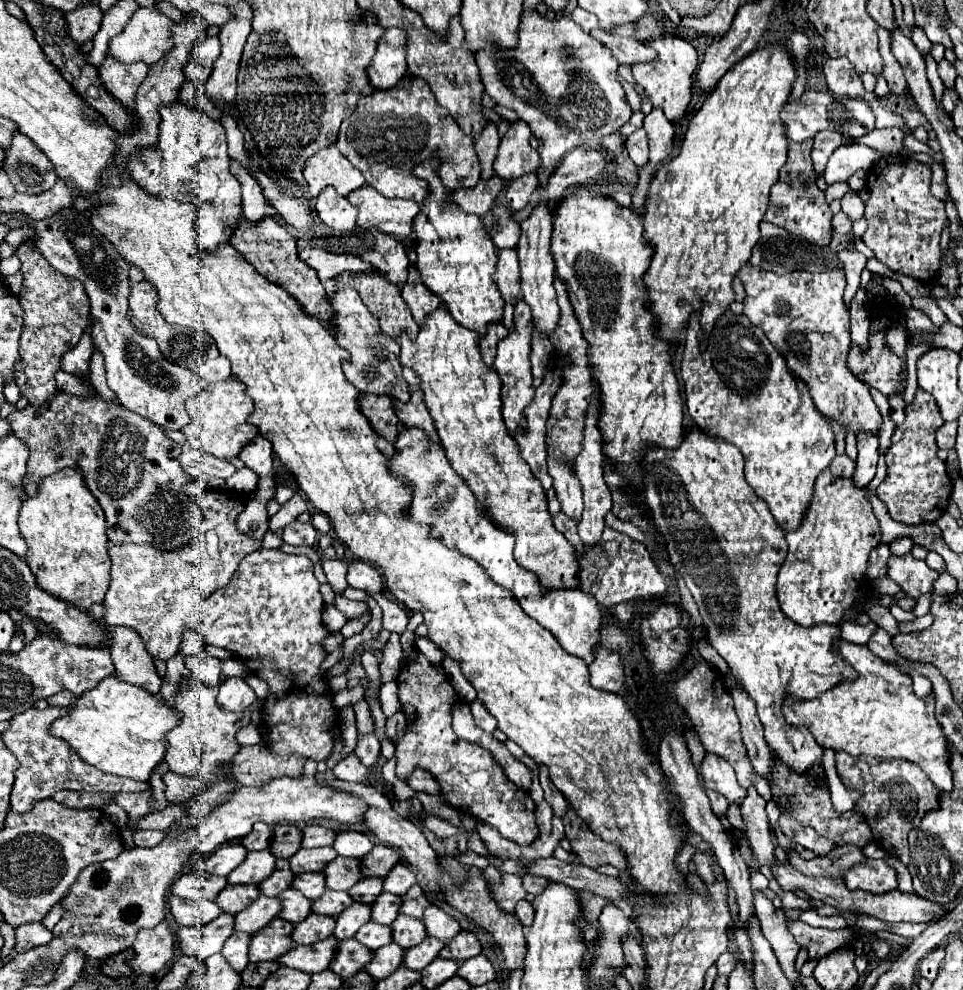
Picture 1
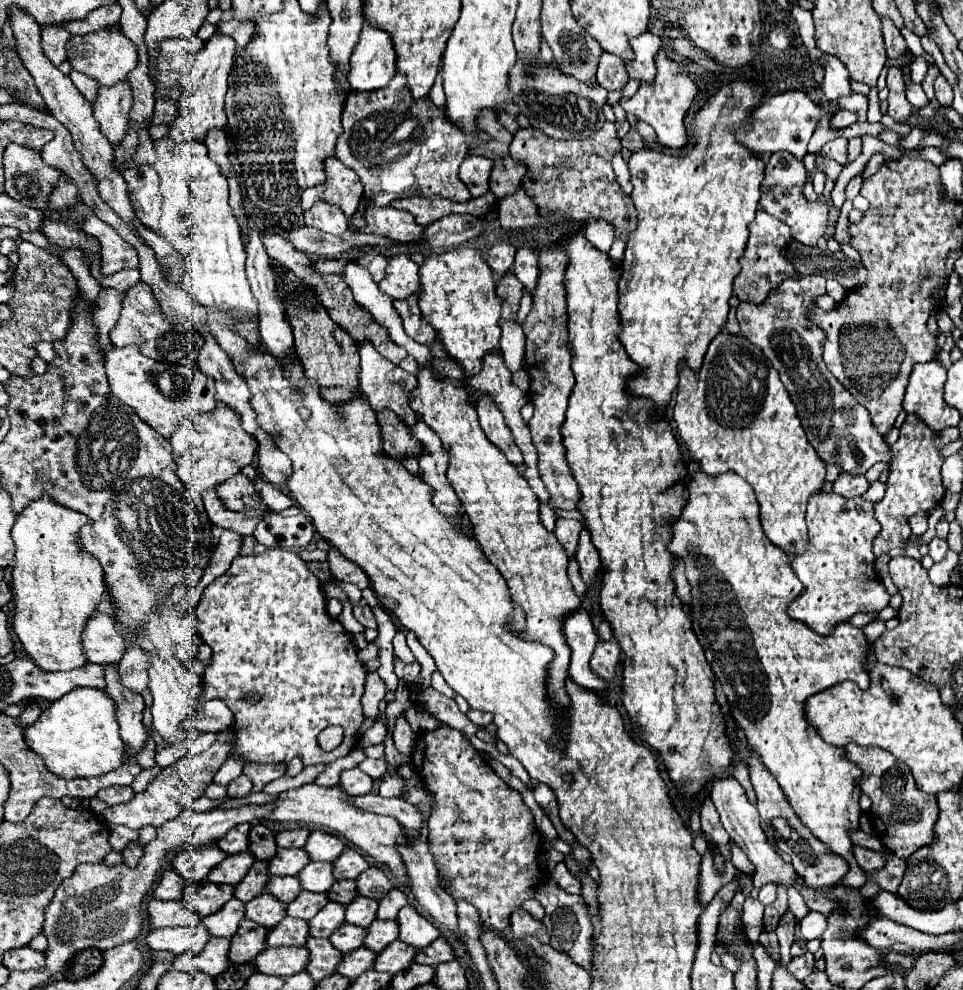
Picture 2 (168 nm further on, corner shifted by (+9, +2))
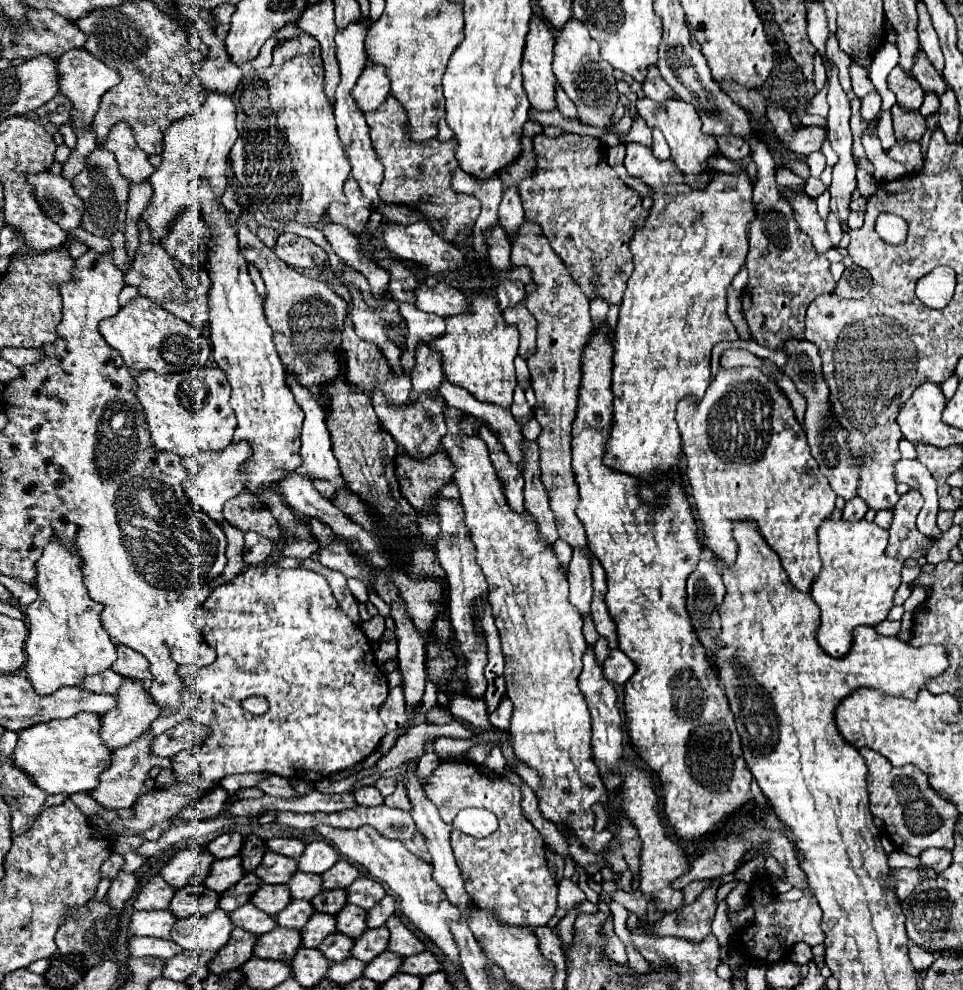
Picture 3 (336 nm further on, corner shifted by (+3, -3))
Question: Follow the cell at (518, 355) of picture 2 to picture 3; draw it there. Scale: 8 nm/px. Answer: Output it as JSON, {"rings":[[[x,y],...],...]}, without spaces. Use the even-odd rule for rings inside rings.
{"rings":[[[520,386],[514,392],[514,404],[512,404],[510,412],[516,418],[516,422],[520,422],[520,424],[526,424],[534,416],[534,410],[528,406],[528,402],[524,398],[524,390]]]}

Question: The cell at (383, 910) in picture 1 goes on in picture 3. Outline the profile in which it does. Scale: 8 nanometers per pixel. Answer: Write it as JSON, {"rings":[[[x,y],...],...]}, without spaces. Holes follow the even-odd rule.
{"rings":[[[346,904],[340,914],[336,914],[336,930],[350,936],[358,938],[366,930],[366,912],[360,906]]]}

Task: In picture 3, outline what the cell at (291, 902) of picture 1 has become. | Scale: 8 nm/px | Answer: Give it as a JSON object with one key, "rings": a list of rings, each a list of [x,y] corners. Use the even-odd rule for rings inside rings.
{"rings":[[[244,904],[240,908],[236,908],[234,912],[230,912],[230,918],[232,918],[232,924],[254,934],[254,936],[260,936],[260,934],[266,934],[268,930],[272,930],[276,926],[274,918],[268,916],[266,912],[258,910],[254,904]]]}

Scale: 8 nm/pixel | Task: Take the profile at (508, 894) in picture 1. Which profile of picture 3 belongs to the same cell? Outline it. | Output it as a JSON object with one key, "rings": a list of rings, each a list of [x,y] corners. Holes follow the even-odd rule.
{"rings":[[[448,760],[430,774],[424,790],[446,824],[452,824],[458,810],[466,806],[488,808],[500,822],[498,830],[486,838],[472,838],[458,830],[450,834],[456,864],[472,902],[484,910],[494,910],[502,922],[512,926],[546,926],[558,908],[558,886],[548,872],[542,836],[522,814],[520,788],[508,778],[486,778],[474,764]]]}

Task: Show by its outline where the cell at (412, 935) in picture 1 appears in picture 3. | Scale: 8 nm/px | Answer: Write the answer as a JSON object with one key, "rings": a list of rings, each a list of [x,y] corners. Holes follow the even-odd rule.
{"rings":[[[386,926],[374,928],[374,930],[366,930],[360,938],[354,940],[352,956],[368,964],[374,956],[378,956],[380,952],[386,950],[388,940],[390,940],[390,932],[388,932]]]}

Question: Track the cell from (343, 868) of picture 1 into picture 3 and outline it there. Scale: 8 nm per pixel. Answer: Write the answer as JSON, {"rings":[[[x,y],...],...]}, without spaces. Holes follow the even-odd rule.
{"rings":[[[296,872],[288,884],[290,896],[300,898],[300,900],[312,900],[316,894],[322,892],[322,878],[318,874],[308,874],[308,872]]]}

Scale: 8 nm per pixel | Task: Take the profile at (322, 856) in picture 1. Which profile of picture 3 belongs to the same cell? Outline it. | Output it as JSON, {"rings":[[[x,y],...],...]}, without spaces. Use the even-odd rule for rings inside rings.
{"rings":[[[266,852],[260,866],[254,870],[262,884],[286,884],[288,878],[298,870],[294,858],[286,858],[282,854]]]}

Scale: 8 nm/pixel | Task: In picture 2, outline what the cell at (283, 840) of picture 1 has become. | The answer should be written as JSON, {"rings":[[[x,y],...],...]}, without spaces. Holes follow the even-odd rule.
{"rings":[[[258,823],[250,829],[250,851],[254,853],[256,859],[262,861],[270,861],[270,857],[274,857],[276,853],[276,839],[274,839],[274,831],[270,831],[266,825]]]}

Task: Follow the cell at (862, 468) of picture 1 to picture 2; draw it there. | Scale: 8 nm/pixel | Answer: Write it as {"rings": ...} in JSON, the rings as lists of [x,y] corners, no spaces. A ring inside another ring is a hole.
{"rings":[[[846,473],[838,475],[838,479],[834,481],[834,493],[842,495],[842,497],[858,497],[868,489],[868,479],[866,475],[858,475],[858,477],[846,477]]]}

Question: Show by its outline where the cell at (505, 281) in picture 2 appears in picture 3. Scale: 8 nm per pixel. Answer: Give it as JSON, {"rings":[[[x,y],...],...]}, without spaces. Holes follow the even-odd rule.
{"rings":[[[520,304],[510,310],[504,310],[504,322],[506,322],[506,326],[512,324],[520,332],[518,356],[528,360],[536,352],[536,320],[526,310],[526,306]]]}

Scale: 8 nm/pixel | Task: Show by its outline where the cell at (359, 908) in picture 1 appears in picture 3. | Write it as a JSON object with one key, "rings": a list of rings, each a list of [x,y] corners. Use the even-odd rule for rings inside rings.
{"rings":[[[314,912],[312,918],[308,918],[306,926],[300,928],[302,946],[304,948],[316,948],[332,932],[336,932],[336,920],[334,920],[334,916]]]}

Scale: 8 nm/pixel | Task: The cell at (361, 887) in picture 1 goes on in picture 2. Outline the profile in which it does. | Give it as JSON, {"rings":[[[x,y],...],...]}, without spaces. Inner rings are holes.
{"rings":[[[354,879],[336,881],[326,895],[330,897],[330,901],[338,901],[338,903],[342,903],[342,905],[348,905],[348,903],[354,901],[354,897],[358,895],[358,891],[356,891],[356,881],[354,881]]]}

